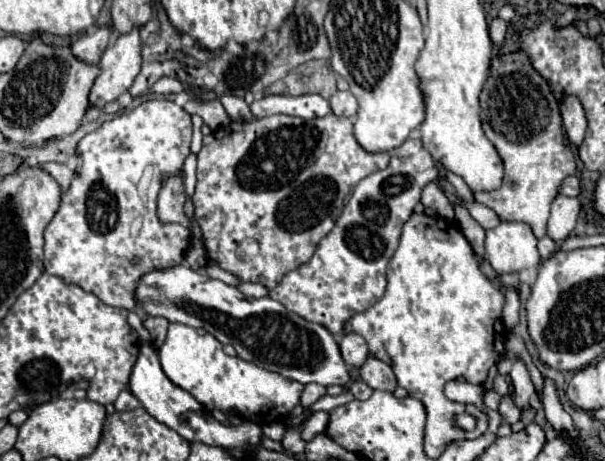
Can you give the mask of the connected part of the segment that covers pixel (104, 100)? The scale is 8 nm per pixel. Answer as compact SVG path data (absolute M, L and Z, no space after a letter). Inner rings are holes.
M139 28L115 38L99 60L99 76L91 88L89 104L103 108L127 92L141 70Z

